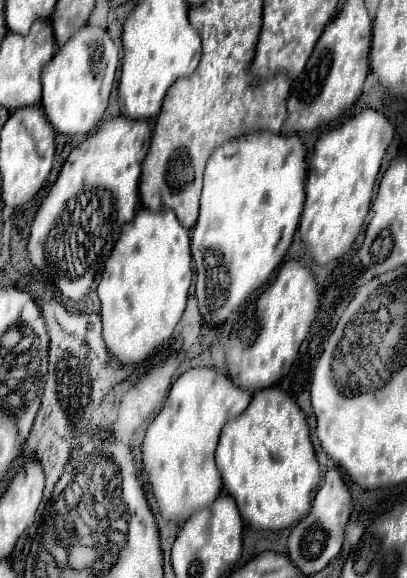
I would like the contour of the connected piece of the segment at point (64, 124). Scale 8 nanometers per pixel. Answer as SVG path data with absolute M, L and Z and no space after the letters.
M85 25L79 29L43 69L43 111L57 133L85 135L97 127L115 85L117 47L107 31Z

